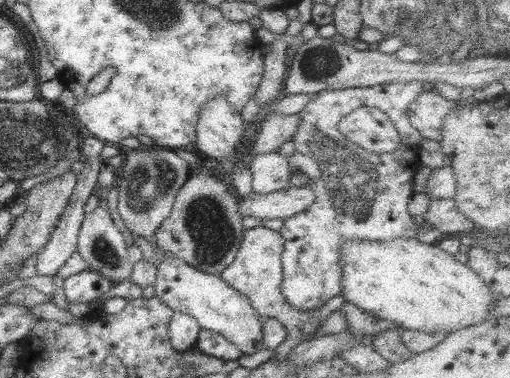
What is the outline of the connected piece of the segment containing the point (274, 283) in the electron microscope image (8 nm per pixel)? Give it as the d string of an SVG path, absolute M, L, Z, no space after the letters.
M263 226L250 228L243 231L243 242L237 253L236 259L228 265L220 274L221 278L237 292L250 299L250 305L258 313L258 316L264 318L276 318L280 324L284 325L287 330L287 336L276 349L272 360L277 362L286 361L292 350L302 343L306 342L306 335L314 332L317 334L318 328L324 324L326 317L330 316L334 310L341 310L346 304L346 299L342 295L327 300L320 308L313 311L298 310L286 299L284 299L281 283L283 280L283 268L281 255L284 249L284 238L280 232L270 230Z

